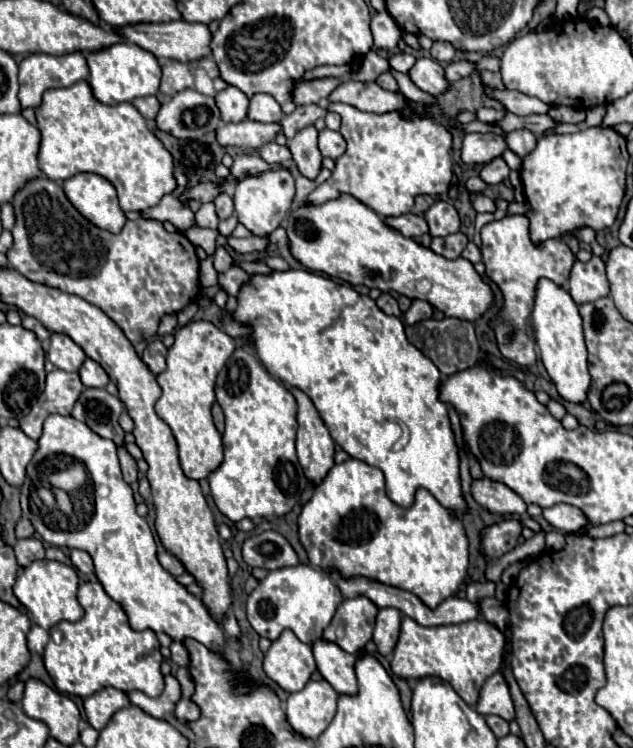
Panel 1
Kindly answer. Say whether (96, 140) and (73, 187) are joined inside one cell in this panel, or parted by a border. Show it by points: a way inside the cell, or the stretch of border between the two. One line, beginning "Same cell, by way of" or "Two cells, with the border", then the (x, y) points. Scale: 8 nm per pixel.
Two cells, with the border (60, 182), (79, 173), (99, 174), (106, 178), (106, 180), (109, 180), (112, 186), (116, 188), (120, 208), (125, 213)

